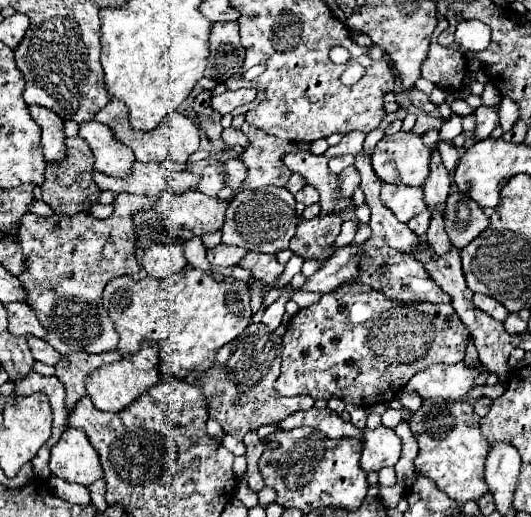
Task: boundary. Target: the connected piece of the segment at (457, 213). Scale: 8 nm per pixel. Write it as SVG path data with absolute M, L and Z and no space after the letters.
M463 192L449 194L445 206L445 232L449 234L449 240L455 248L465 248L487 226L489 218L483 214L483 208L479 204L475 204Z

